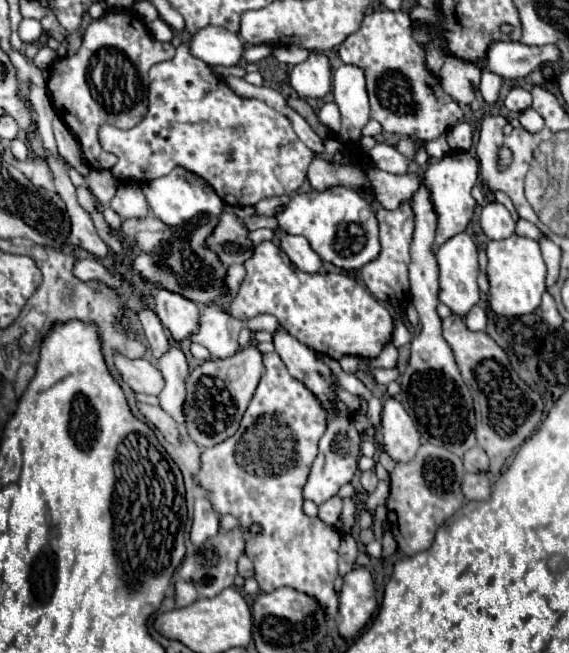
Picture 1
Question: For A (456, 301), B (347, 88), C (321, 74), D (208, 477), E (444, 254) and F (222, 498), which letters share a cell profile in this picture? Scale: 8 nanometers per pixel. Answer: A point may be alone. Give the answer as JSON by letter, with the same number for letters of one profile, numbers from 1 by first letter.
{"A":1,"B":2,"C":3,"D":4,"E":1,"F":4}

